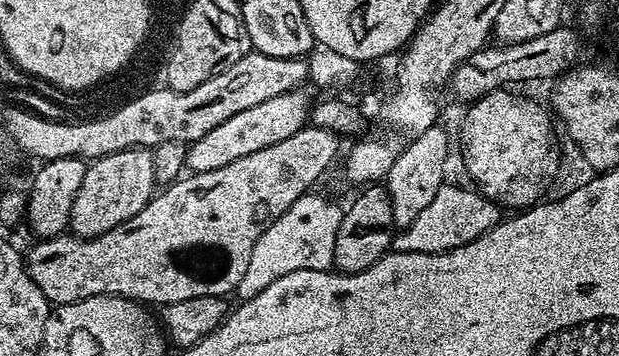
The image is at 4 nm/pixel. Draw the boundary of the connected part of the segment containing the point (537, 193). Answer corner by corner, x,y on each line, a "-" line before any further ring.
516,90
492,91
481,99
474,99
464,108
465,120
461,123
459,150
470,180
476,190
501,209
524,209
542,202
553,186
553,178
557,175
561,160
559,143
553,140
553,127
549,124
550,112
546,108
545,112
535,100
525,95
516,95
513,91

